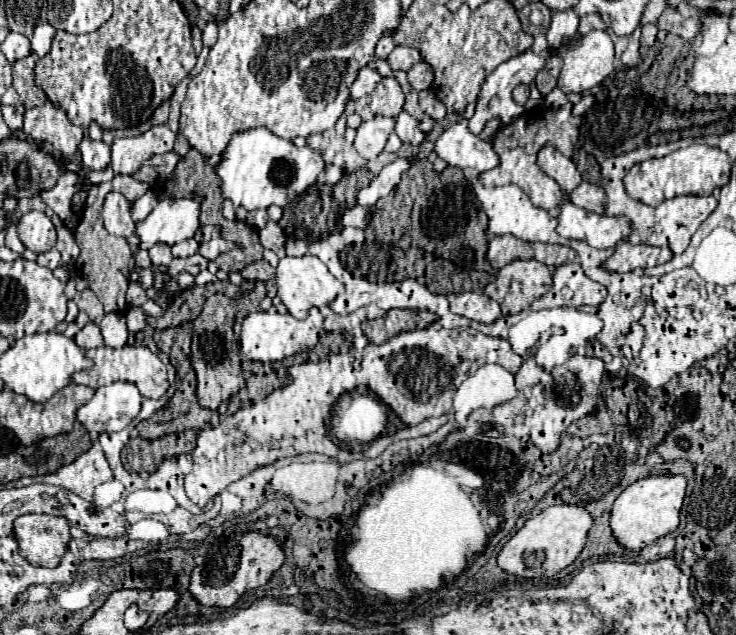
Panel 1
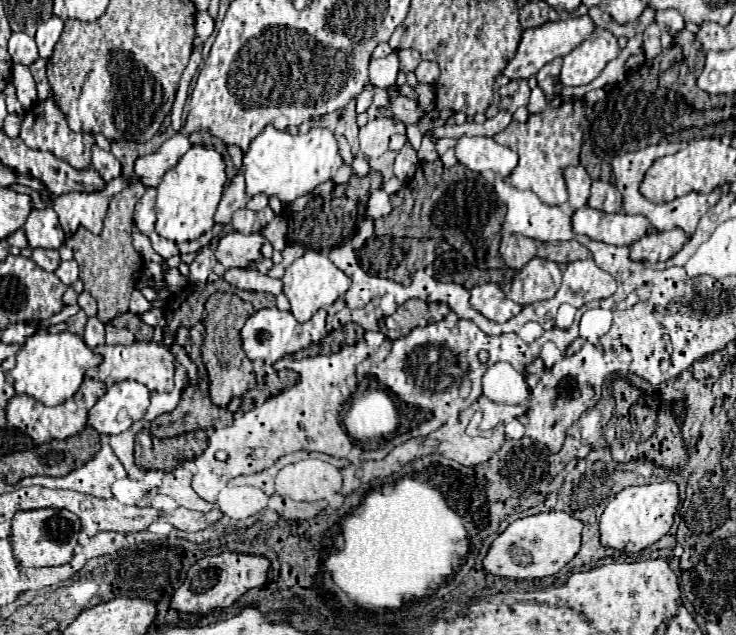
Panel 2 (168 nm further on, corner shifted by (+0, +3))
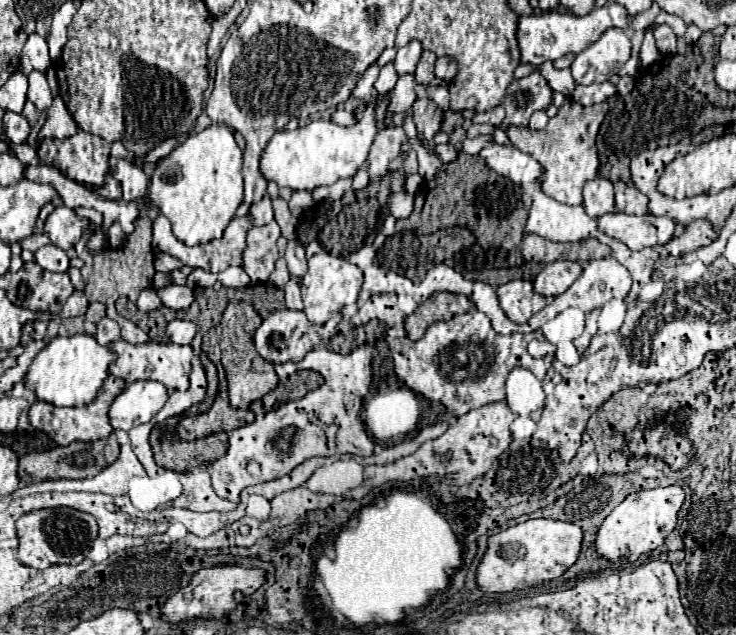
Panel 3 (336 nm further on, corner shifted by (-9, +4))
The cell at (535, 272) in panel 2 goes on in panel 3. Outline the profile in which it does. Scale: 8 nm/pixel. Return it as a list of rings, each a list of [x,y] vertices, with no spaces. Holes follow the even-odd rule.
[[[574,261],[548,263],[534,279],[534,291],[538,291],[544,297],[550,297],[550,295],[556,297],[564,293],[580,277],[580,273],[582,273],[582,267],[580,263],[574,263]]]

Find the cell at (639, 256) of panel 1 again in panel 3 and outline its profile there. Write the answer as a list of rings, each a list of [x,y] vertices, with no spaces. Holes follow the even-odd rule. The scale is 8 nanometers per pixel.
[[[694,221],[688,227],[684,227],[684,231],[680,235],[674,237],[678,241],[672,239],[668,245],[672,249],[672,255],[680,257],[680,255],[686,255],[700,247],[710,245],[716,237],[718,237],[718,231],[712,227],[710,221]]]

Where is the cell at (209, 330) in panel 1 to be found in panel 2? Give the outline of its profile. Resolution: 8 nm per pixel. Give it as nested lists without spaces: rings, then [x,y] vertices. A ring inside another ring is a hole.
[[[227,292],[211,294],[207,304],[205,304],[207,318],[203,320],[203,324],[205,324],[205,338],[203,338],[201,354],[203,354],[203,364],[207,368],[207,374],[209,374],[209,396],[211,396],[211,402],[215,406],[221,406],[221,408],[225,408],[231,398],[241,396],[249,388],[255,386],[253,364],[243,352],[241,336],[239,336],[245,320],[251,314],[249,306],[251,306],[251,302],[243,302],[239,296],[227,294]]]

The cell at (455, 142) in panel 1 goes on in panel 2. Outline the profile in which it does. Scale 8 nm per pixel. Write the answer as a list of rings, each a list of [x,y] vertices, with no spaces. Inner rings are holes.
[[[461,136],[455,144],[457,160],[473,172],[491,170],[495,174],[507,176],[517,166],[517,154],[493,138]]]

